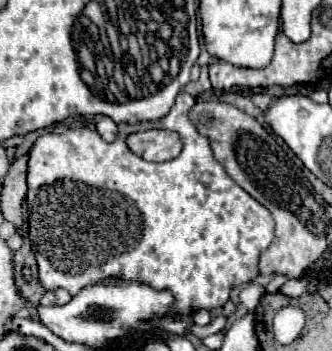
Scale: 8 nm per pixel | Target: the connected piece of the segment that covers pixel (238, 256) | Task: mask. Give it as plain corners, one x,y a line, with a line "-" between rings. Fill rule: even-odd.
180,92
176,96
176,104
172,106
172,110
168,112
168,116
164,116
162,120
156,122
138,122
138,124
118,124
118,138
114,142
104,142
100,138
100,134
96,130
90,130
86,126
68,130
64,134
44,134
40,136
34,146
30,148
30,160
28,160
28,208
30,208
30,242
32,242
32,250
36,254
36,262
38,262
38,274
40,274
40,284
44,286
44,290
56,290
56,288
64,288
68,290
72,296
78,294
84,286
94,284
102,278
108,276
122,276
126,280
140,280
150,284
152,288
170,288
176,296
176,312
178,314
192,314
200,308
220,308
228,302
232,288
250,282
258,276
258,258
260,254
270,246
272,238
274,238
274,220
270,216
270,212
256,202
248,192
244,192
228,174
226,170
220,166
220,162
212,156
212,148
208,144
208,140
204,136
198,134
198,130
194,128
194,124
188,118
190,108
194,106
194,98
186,92
-
148,128
168,128
174,130
182,136
184,140
184,150
178,158
156,164
156,162
146,162
138,156
132,156
132,152
126,146
126,136
130,132
138,132
138,130
148,130

